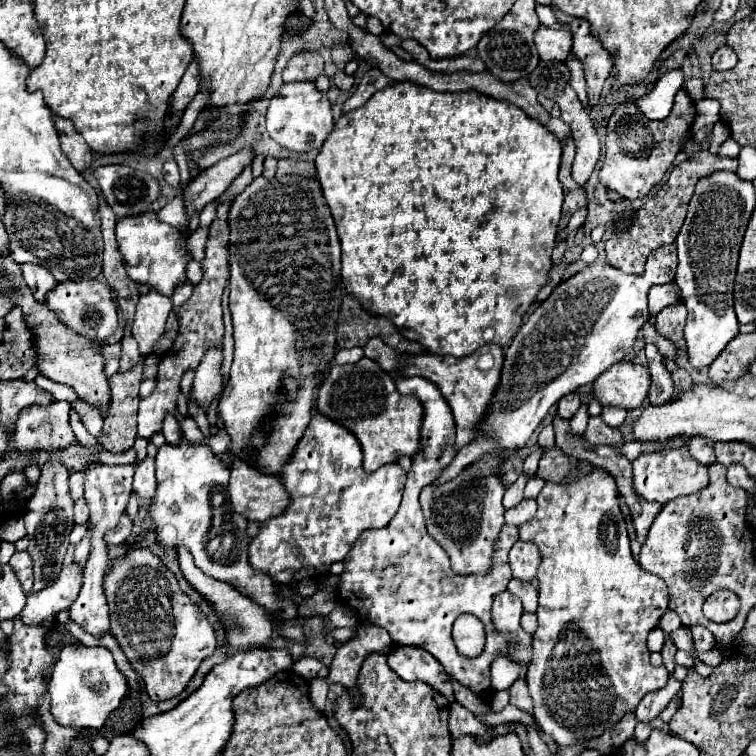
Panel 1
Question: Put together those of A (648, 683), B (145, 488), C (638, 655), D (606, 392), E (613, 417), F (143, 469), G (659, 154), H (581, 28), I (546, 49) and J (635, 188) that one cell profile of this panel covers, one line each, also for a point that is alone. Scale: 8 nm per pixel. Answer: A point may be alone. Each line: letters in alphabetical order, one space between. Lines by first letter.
A C
B F
D
E
G J
H
I

